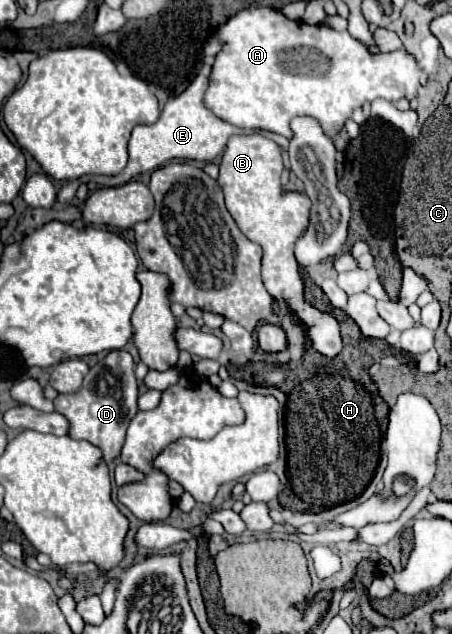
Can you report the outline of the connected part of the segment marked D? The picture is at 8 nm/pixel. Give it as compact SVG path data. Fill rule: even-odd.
M112 350L96 366L90 368L86 380L78 392L60 394L54 400L56 412L70 420L68 436L76 440L86 440L102 450L102 460L106 464L120 456L126 428L138 410L138 384L134 376L134 358L126 350Z

